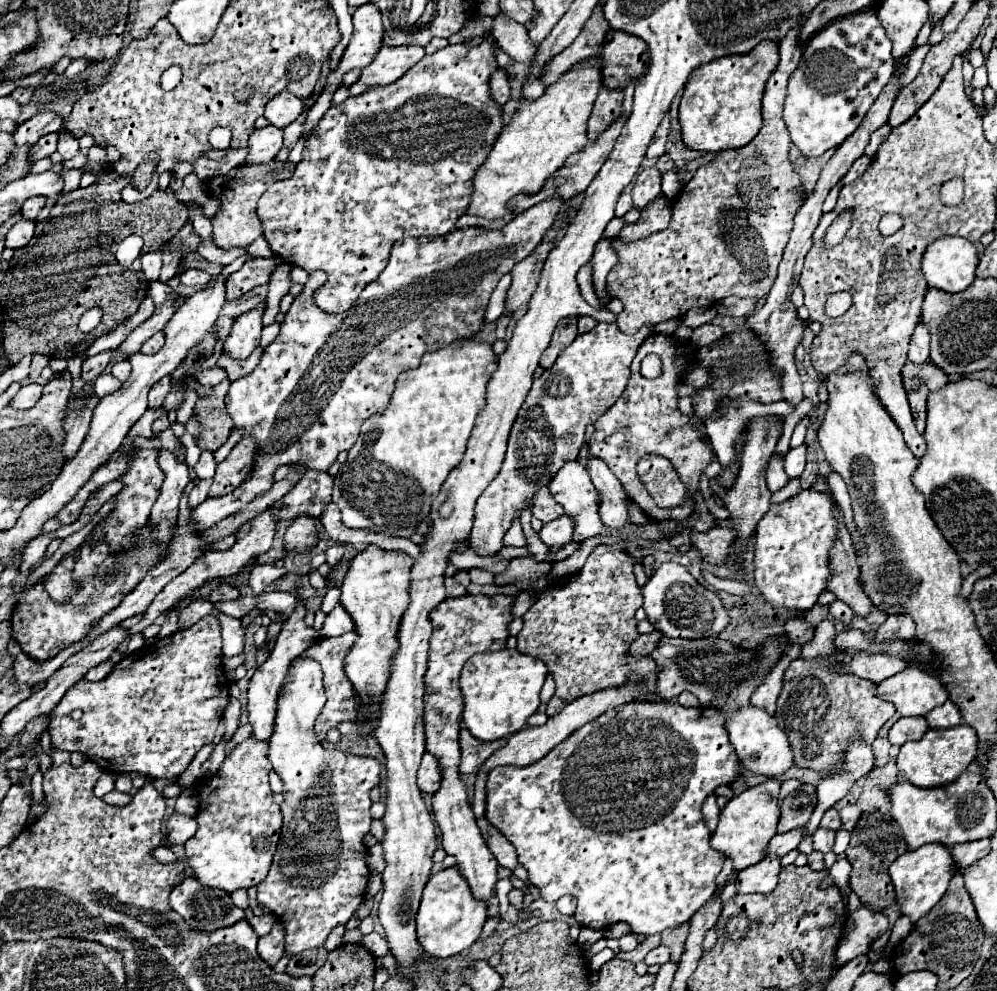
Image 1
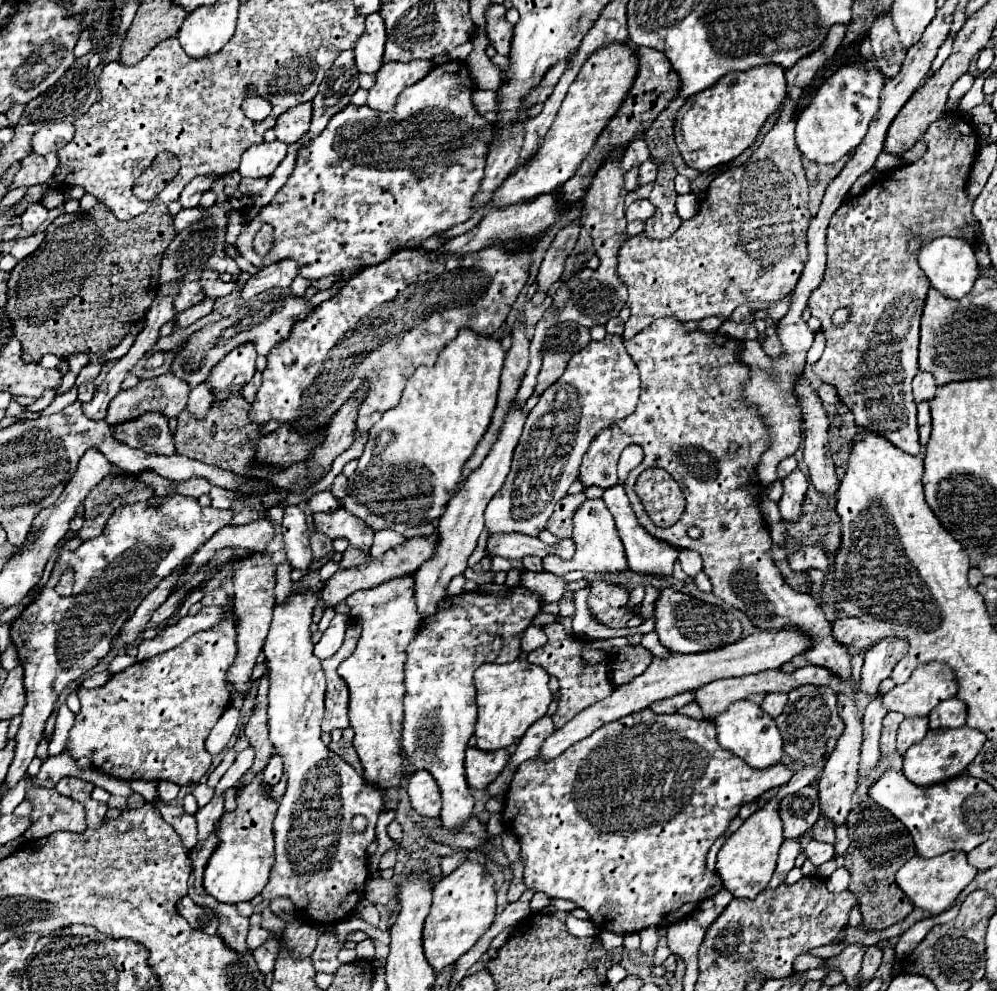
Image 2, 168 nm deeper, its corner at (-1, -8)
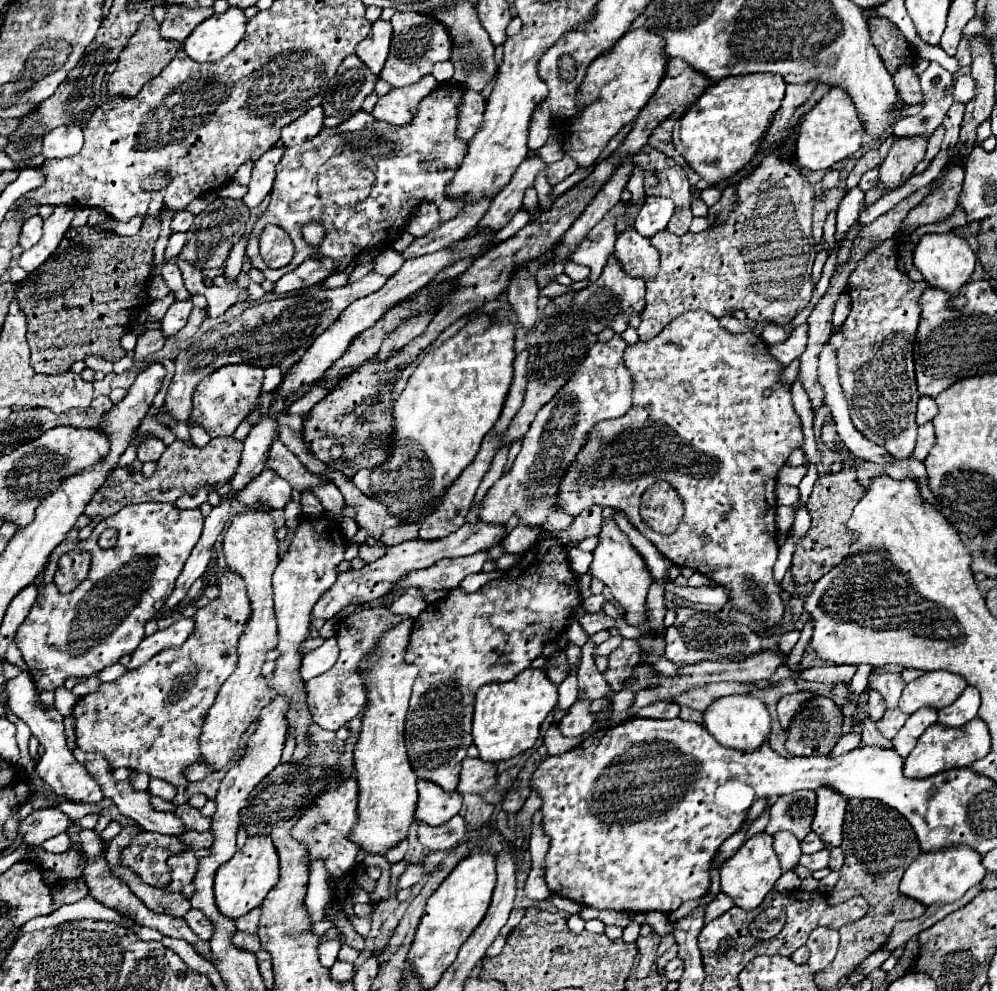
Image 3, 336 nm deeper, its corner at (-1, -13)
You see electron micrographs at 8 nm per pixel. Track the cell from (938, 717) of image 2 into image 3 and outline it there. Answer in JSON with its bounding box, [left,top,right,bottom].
[937,687,981,727]

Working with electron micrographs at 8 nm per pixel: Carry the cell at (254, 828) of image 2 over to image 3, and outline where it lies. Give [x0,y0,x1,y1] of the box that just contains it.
[215,835,279,919]

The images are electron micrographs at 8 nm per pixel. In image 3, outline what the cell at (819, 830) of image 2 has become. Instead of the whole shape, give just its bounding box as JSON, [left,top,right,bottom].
[801,831,825,855]

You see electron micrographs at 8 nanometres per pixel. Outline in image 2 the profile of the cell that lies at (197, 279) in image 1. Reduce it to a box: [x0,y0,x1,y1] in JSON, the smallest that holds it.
[175,280,205,310]

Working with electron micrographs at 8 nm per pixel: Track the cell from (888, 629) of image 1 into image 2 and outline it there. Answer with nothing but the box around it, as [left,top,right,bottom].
[861,638,909,694]

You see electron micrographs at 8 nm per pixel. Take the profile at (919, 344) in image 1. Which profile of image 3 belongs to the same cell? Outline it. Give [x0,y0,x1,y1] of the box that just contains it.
[917,397,937,423]

